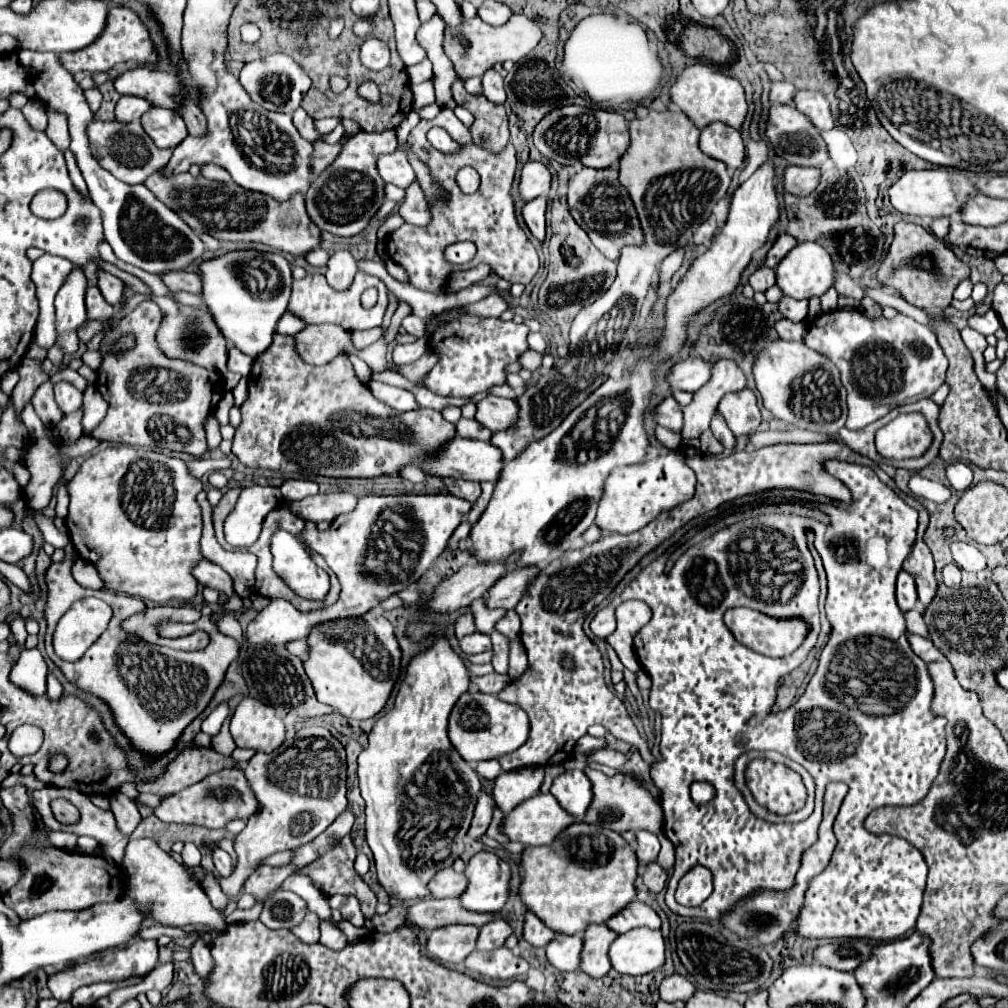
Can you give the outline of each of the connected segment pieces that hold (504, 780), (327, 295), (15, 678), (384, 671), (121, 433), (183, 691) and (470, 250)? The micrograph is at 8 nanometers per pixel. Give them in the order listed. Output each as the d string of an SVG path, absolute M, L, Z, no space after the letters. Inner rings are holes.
M528 766L528 768L514 770L514 772L502 772L494 780L494 788L492 788L494 800L496 800L496 806L500 806L500 810L504 814L500 826L506 818L506 814L512 812L512 808L516 808L526 798L538 794L542 780L544 780L542 766Z
M358 271L354 280L346 292L336 292L328 286L326 278L322 274L306 274L302 280L294 280L292 282L292 298L288 304L288 312L294 314L296 318L308 322L308 324L322 324L322 322L332 322L336 320L336 324L340 324L344 330L354 332L354 330L370 330L382 324L384 312L388 308L388 290L384 286L384 282L380 278L366 274L366 272ZM370 287L378 290L378 302L372 308L363 308L360 303L362 292Z
M38 648L34 650L22 650L20 658L16 660L12 672L10 672L10 680L28 690L30 694L44 694L46 692L46 662L42 658L42 654L38 652Z
M380 608L360 618L344 618L316 626L308 636L308 646L310 654L304 660L304 668L322 704L354 720L368 720L386 706L400 676L402 652L392 624L382 616Z
M144 300L103 338L99 350L104 358L102 366L98 368L96 388L108 402L108 412L90 436L104 442L120 442L130 446L158 446L200 458L208 452L202 426L204 418L222 398L220 376L202 366L196 366L194 362L164 356L156 344L156 330L162 320L164 312L152 300ZM128 334L136 336L136 346L120 356L110 352L110 345L120 336ZM150 372L156 372L156 376ZM158 372L166 374L164 380L156 380ZM182 428L186 428L188 434L182 434Z
M72 542L64 548L64 552L66 552L64 560L58 564L52 562L46 574L48 598L44 606L44 618L48 622L48 632L46 632L48 656L54 660L56 666L60 666L66 678L70 678L80 688L96 694L98 698L110 704L110 708L114 710L116 724L134 742L136 748L140 748L148 756L158 756L162 752L172 750L182 730L206 708L206 704L214 696L230 662L238 658L238 642L218 632L218 628L210 622L210 618L202 616L198 622L194 622L194 626L198 626L198 630L208 632L210 636L210 644L204 650L180 652L156 644L144 644L144 640L140 640L138 636L130 636L122 628L122 622L134 616L136 612L146 610L146 604L134 596L126 596L114 590L82 588L72 578L72 566L76 560L76 550ZM84 596L96 596L104 600L112 608L112 620L108 622L104 634L90 646L90 650L78 662L64 662L62 658L56 658L52 650L52 620L58 620L64 612L68 612L68 608L76 600Z
M458 242L446 248L446 260L452 264L466 264L474 258L476 246L472 242Z

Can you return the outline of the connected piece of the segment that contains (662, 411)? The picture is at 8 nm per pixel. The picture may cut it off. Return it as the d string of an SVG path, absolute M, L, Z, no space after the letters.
M668 396L668 398L656 408L654 420L656 420L660 426L664 426L664 428L668 428L668 430L672 430L672 432L680 432L680 430L682 430L682 424L684 424L680 404L678 404L672 396Z

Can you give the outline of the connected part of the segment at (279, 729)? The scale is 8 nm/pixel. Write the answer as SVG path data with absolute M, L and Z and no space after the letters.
M246 696L234 710L230 734L238 748L272 752L284 742L284 722L272 706Z

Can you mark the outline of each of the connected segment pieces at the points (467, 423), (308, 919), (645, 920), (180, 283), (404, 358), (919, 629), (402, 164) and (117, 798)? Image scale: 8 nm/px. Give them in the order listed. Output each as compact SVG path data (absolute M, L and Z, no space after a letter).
M462 418L456 424L456 430L458 430L458 436L462 436L462 438L472 438L472 440L490 440L492 438L492 430L484 428L478 420Z
M308 911L304 920L292 929L292 932L304 943L312 944L319 941L319 917L316 913Z
M636 900L630 906L626 906L624 910L620 910L620 914L612 916L606 924L614 932L624 934L624 932L628 932L632 928L640 928L640 926L646 926L646 928L652 928L652 930L660 930L662 920L648 904Z
M174 270L160 276L162 282L170 292L194 292L200 294L200 274L198 272L186 272L186 270Z
M424 338L416 340L414 344L398 344L398 346L394 348L394 362L396 362L396 364L414 362L414 360L418 360L420 356L424 356L424 350L426 350Z
M918 608L908 610L908 612L904 614L904 618L906 618L907 632L928 638L928 628L926 628L926 624L924 624L924 620L922 620L922 612L920 612Z
M402 150L380 156L378 170L380 170L380 176L384 178L384 182L390 182L400 188L408 188L410 184L416 182L416 174L414 174L412 166L408 164L408 158L404 156Z
M120 792L110 796L110 810L114 812L114 816L118 820L118 826L120 826L122 834L132 834L136 830L136 826L140 824L140 820L142 820L136 804Z

